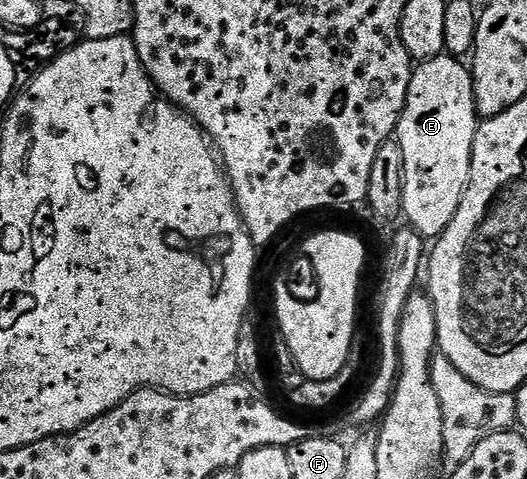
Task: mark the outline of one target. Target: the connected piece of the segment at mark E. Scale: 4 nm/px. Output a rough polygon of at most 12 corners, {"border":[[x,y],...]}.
{"border":[[413,70],[395,138],[403,218],[432,241],[458,213],[478,126],[472,72]]}

